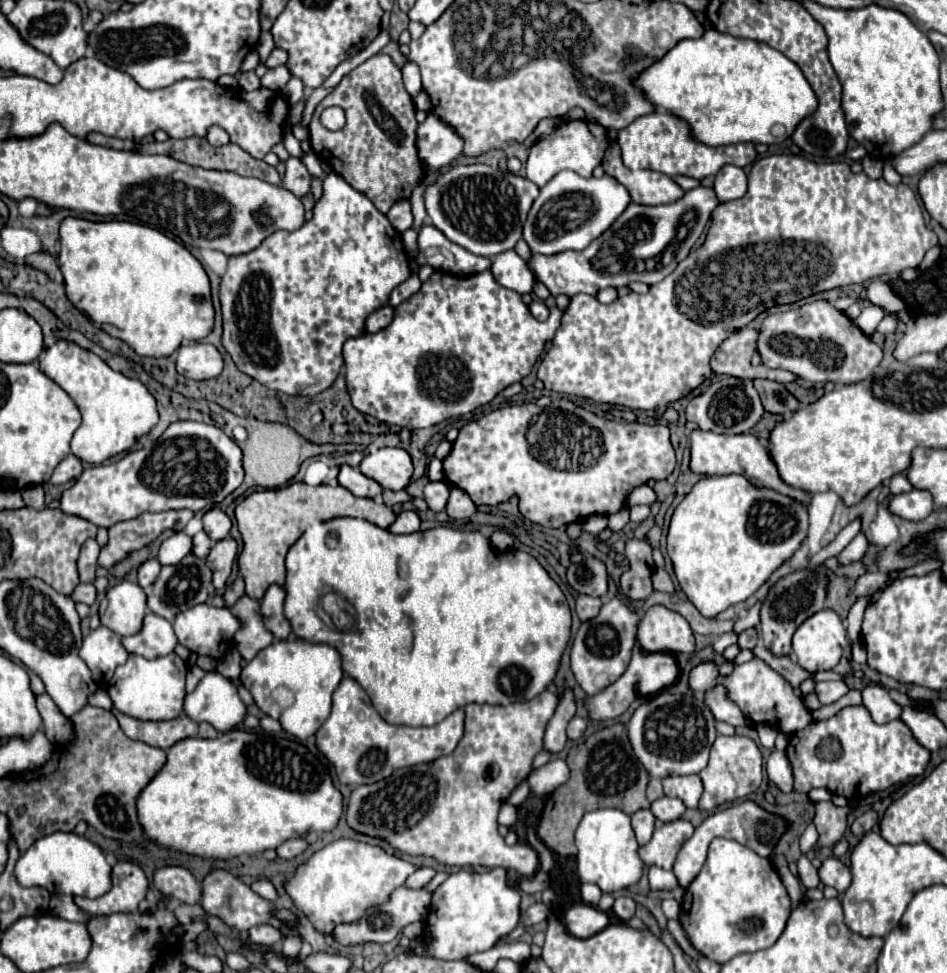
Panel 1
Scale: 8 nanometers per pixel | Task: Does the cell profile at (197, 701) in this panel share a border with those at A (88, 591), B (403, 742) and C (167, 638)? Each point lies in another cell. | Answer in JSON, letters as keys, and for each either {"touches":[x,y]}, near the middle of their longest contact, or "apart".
{"A":"apart","B":"apart","C":"apart"}

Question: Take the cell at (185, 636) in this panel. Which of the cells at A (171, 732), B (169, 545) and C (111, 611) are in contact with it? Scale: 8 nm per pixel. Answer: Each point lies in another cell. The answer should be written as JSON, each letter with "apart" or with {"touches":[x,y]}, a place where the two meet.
{"A":"apart","B":"apart","C":"apart"}

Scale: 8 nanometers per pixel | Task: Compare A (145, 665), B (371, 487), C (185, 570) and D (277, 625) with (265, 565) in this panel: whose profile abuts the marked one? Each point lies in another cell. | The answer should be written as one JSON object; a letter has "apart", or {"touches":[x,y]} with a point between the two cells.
{"A":"apart","B":{"touches":[353,494]},"C":"apart","D":{"touches":[268,587]}}

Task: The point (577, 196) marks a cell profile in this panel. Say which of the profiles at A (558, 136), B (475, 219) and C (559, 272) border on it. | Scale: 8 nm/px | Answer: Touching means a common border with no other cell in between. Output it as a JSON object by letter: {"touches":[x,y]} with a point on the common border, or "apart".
{"A":{"touches":[570,170]},"B":{"touches":[528,212]},"C":{"touches":[585,246]}}

